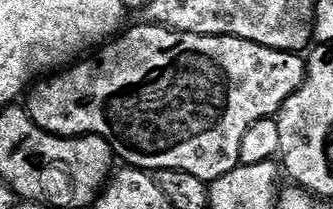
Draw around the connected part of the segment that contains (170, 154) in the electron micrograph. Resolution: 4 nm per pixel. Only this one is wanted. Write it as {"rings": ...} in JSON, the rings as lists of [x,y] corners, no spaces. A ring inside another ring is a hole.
{"rings":[[[140,23],[134,28],[126,27],[120,35],[108,41],[100,50],[78,59],[64,70],[58,70],[38,79],[27,92],[27,97],[29,96],[27,111],[30,118],[40,128],[56,136],[98,136],[103,138],[112,146],[114,157],[118,161],[134,168],[152,170],[154,173],[163,170],[179,170],[187,174],[195,174],[195,178],[206,182],[223,178],[223,174],[235,170],[241,163],[243,134],[247,134],[247,130],[251,130],[251,126],[255,126],[255,122],[276,117],[278,110],[283,106],[283,102],[287,102],[287,98],[291,98],[291,94],[295,94],[295,90],[299,90],[299,86],[303,86],[306,57],[295,52],[271,50],[267,46],[247,42],[238,36],[187,34],[186,32],[176,32],[173,28],[165,28],[162,24]]]}

